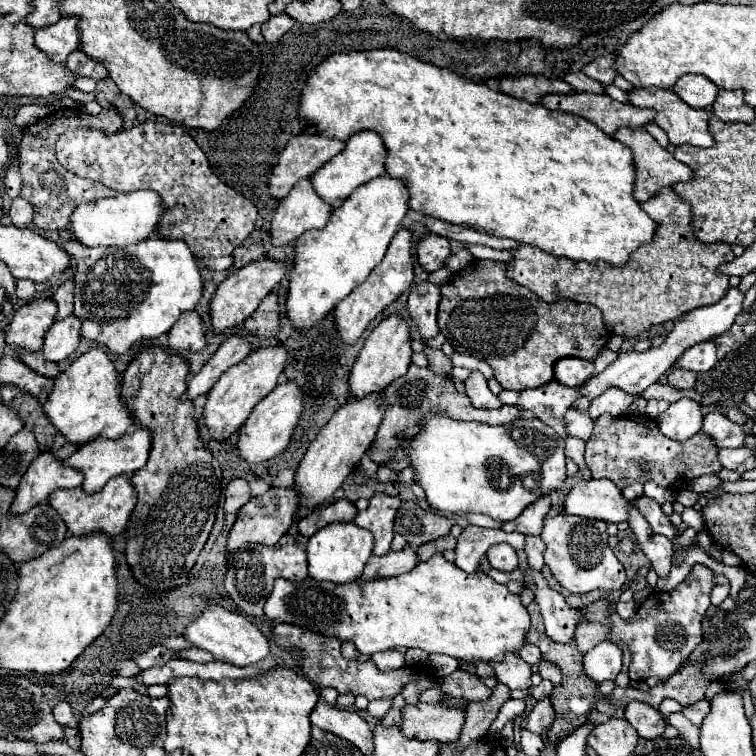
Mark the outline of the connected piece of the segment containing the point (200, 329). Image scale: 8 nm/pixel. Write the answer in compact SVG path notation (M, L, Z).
M196 310L184 312L178 322L168 332L168 346L172 350L190 350L200 352L206 348L206 336L204 336L204 320Z

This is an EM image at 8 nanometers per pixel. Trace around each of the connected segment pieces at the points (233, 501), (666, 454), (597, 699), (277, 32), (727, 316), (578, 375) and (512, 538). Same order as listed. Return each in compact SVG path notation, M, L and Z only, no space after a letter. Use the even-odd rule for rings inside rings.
M230 480L226 486L226 502L224 510L226 512L236 512L240 510L248 500L250 500L250 488L246 480Z
M602 414L594 422L592 436L586 440L586 466L592 472L592 478L608 478L618 488L624 488L630 482L644 484L646 480L654 480L658 486L672 488L682 480L690 480L704 474L716 474L722 466L716 460L718 450L708 442L708 434L698 432L686 442L676 442L664 438L658 430L658 424L644 416L612 416Z
M532 602L526 606L530 618L532 618L532 624L530 624L530 630L526 634L526 640L530 644L536 644L542 652L542 658L556 664L560 670L562 670L562 684L556 686L550 694L550 702L554 706L554 722L552 726L548 728L548 738L552 738L554 742L560 742L564 736L568 736L570 732L574 732L578 726L582 726L584 722L592 722L592 724L602 724L606 720L610 720L612 716L610 714L602 714L604 706L610 706L610 698L604 696L600 690L598 690L598 684L592 682L592 678L588 678L588 674L584 672L584 654L580 650L576 650L576 640L568 642L568 644L560 644L560 642L554 642L546 636L544 632L544 624L542 624L542 616L540 616L540 608L538 608L538 602Z
M288 14L270 16L270 20L262 24L262 36L266 38L266 42L276 42L276 40L280 40L292 26L294 26L294 20L292 20Z
M730 288L726 298L722 298L720 302L712 304L712 306L702 306L702 308L696 308L688 314L682 314L680 318L676 318L674 322L674 328L672 332L668 334L668 338L658 346L658 348L650 348L646 352L620 352L616 362L612 366L608 366L602 374L590 378L580 390L586 398L594 400L596 396L600 396L606 388L610 386L618 386L630 394L640 394L644 392L650 384L658 382L660 376L664 376L672 366L674 362L688 350L692 348L694 344L700 344L700 342L706 342L706 340L712 340L724 332L730 330L730 326L734 324L734 320L742 314L744 306L744 292L740 292L738 288Z
M560 358L554 362L554 380L578 388L592 376L592 362L580 358Z
M466 526L458 536L456 544L456 560L454 564L464 572L476 572L480 566L480 558L494 544L506 542L517 552L524 550L525 535L504 530L490 530L480 526Z

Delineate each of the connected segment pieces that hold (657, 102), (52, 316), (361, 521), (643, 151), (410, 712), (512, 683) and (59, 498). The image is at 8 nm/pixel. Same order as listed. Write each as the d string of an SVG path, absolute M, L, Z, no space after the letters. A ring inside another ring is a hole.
M638 88L638 90L632 90L630 92L630 104L632 106L648 106L648 108L654 108L658 114L656 114L656 124L668 134L670 142L680 146L680 144L692 144L692 146L698 146L698 148L708 148L708 146L714 146L714 136L708 132L708 118L714 114L712 110L708 108L692 108L688 106L684 100L678 98L678 94L674 94L670 88Z
M38 298L22 306L6 332L6 344L10 348L26 348L26 350L42 350L44 334L56 322L58 306L52 298Z
M384 492L374 494L370 498L370 506L354 518L356 526L362 526L374 534L374 554L382 556L390 550L390 542L394 536L394 516L400 508L402 500L396 496L388 496Z
M624 128L618 130L614 134L616 140L620 140L622 144L626 144L628 148L632 148L634 152L634 166L636 166L636 182L634 182L634 194L638 202L646 202L648 198L656 196L660 188L672 188L678 182L688 182L694 172L690 166L686 166L684 162L676 160L674 154L670 154L666 148L662 148L644 128Z
M406 704L402 708L400 730L408 738L456 742L464 724L464 710L446 708L444 704Z
M506 654L502 662L488 662L494 668L496 678L506 684L510 690L528 690L530 688L530 666L516 654Z
M120 474L108 480L108 484L96 494L86 494L82 488L58 488L56 492L50 494L48 502L64 518L70 534L82 536L82 534L102 530L108 536L116 536L126 528L126 522L136 506L136 490L130 478L126 474Z

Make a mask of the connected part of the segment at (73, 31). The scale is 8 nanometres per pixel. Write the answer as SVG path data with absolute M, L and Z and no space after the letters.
M66 16L48 28L38 28L36 46L54 62L66 62L68 54L72 54L80 44L78 22L78 16Z

